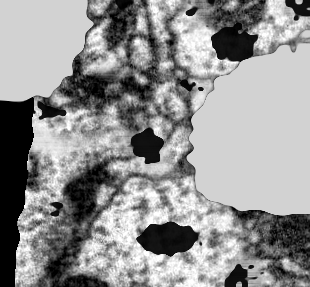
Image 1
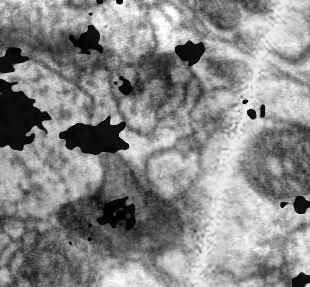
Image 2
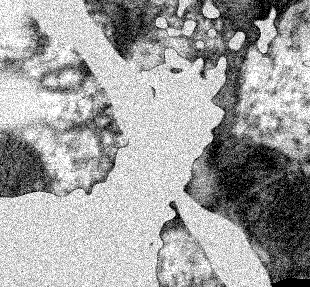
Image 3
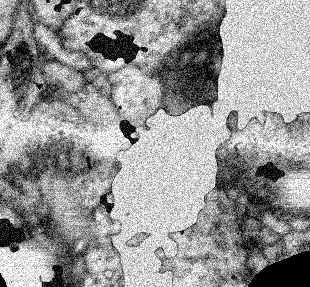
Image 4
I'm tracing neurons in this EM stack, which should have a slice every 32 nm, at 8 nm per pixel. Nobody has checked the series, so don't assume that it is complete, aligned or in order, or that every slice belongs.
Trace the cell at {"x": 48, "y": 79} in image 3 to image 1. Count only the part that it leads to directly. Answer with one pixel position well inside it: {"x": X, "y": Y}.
{"x": 141, "y": 54}

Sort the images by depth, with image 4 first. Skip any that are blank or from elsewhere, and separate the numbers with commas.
4, 2, 1, 3

